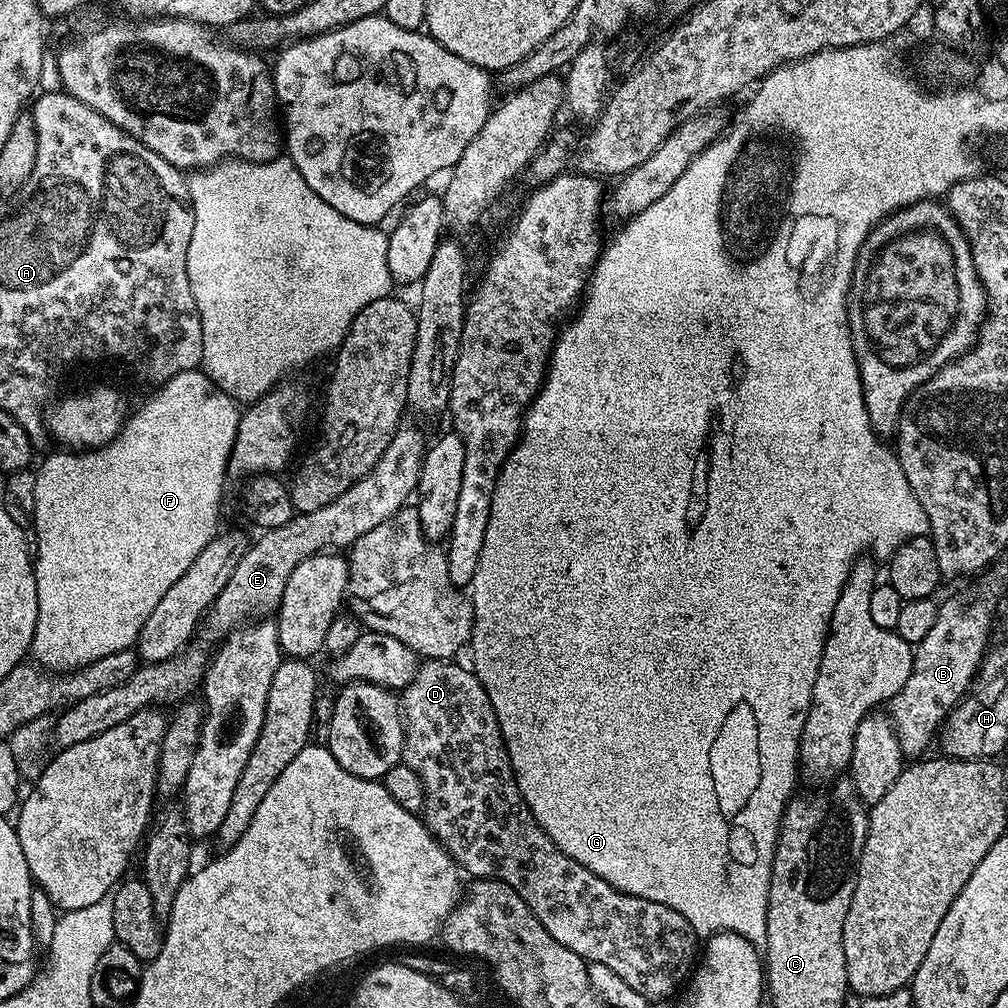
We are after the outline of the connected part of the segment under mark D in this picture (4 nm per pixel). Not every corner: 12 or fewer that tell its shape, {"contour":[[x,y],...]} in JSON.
{"contour":[[475,672],[398,696],[424,825],[469,877],[648,1002],[698,937],[562,854]]}

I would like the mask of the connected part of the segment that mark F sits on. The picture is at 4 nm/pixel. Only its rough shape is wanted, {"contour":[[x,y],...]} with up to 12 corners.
{"contour":[[202,370],[35,469],[30,656],[135,645],[218,535],[241,405]]}

